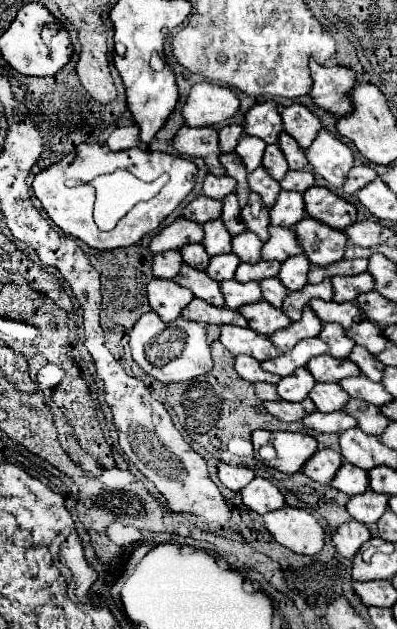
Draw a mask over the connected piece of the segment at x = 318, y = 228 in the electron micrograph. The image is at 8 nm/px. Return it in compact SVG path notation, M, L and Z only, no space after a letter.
M303 217L293 231L311 265L331 265L345 253L345 233L331 229L313 217Z

